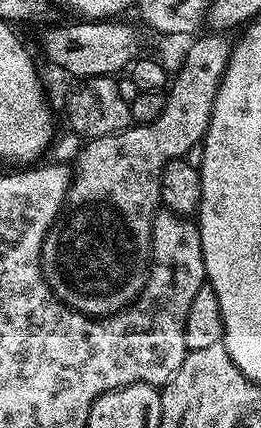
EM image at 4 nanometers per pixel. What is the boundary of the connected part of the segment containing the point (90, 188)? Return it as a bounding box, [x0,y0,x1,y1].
[41,32,231,318]

